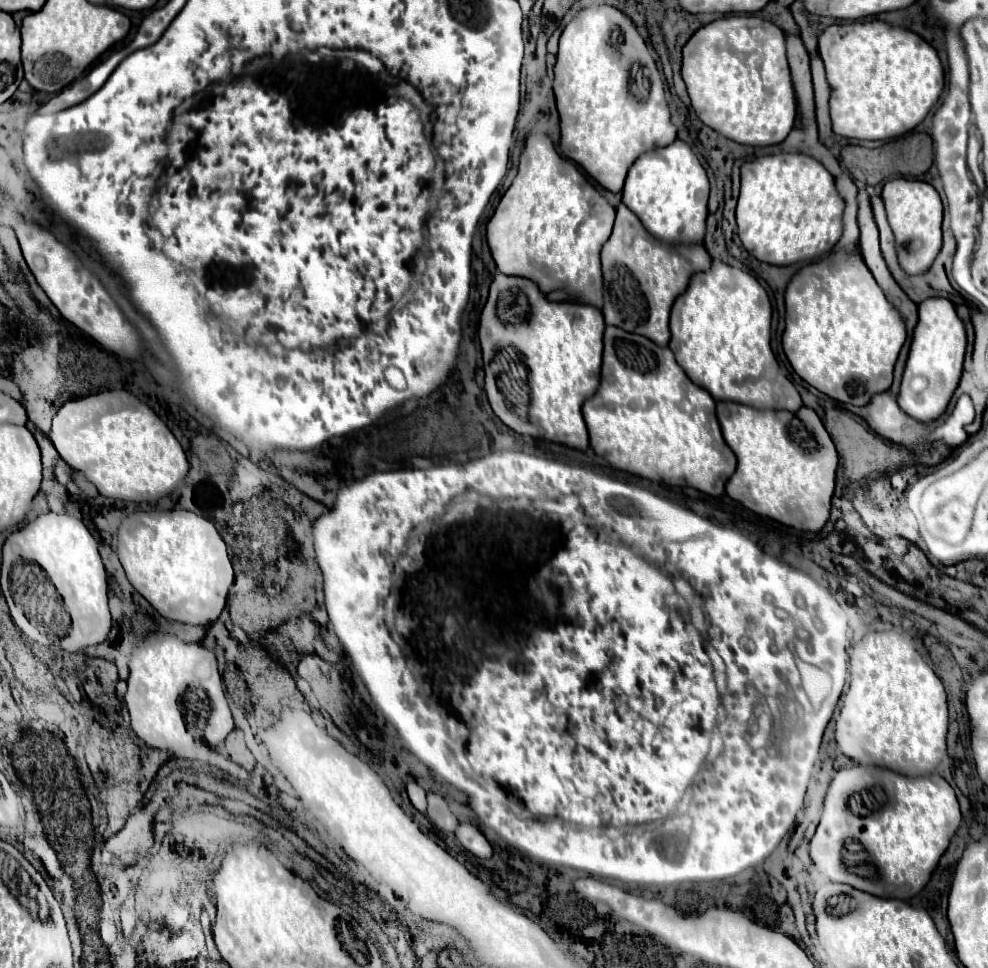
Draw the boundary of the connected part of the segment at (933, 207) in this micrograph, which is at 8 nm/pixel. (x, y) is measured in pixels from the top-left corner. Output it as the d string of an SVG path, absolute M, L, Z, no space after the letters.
M895 178L885 182L883 186L883 204L887 210L889 226L895 234L895 248L899 256L901 268L909 274L923 274L931 268L935 256L941 250L941 218L943 206L937 190L921 180L905 180Z

